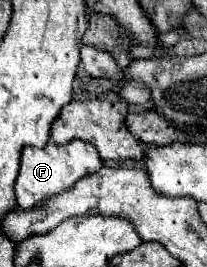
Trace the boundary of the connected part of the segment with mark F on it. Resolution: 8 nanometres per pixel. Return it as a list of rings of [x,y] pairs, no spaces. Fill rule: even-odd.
[[[74,139],[66,145],[56,145],[48,141],[46,147],[26,147],[22,149],[22,159],[20,159],[20,173],[16,177],[16,201],[20,209],[32,209],[38,205],[42,199],[52,197],[64,189],[70,189],[80,177],[86,177],[94,171],[102,169],[102,159],[96,151],[94,145]]]

